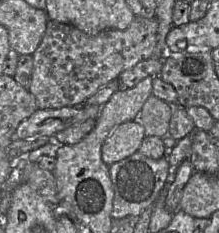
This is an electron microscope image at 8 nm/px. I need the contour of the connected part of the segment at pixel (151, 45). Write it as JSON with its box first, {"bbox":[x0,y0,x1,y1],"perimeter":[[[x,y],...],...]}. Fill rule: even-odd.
{"bbox":[29,16,158,110],"perimeter":[[[135,16],[124,30],[109,29],[91,36],[75,26],[48,20],[38,48],[32,54],[33,70],[29,92],[41,110],[82,106],[101,87],[139,62],[150,59],[157,44],[158,21]]]}

